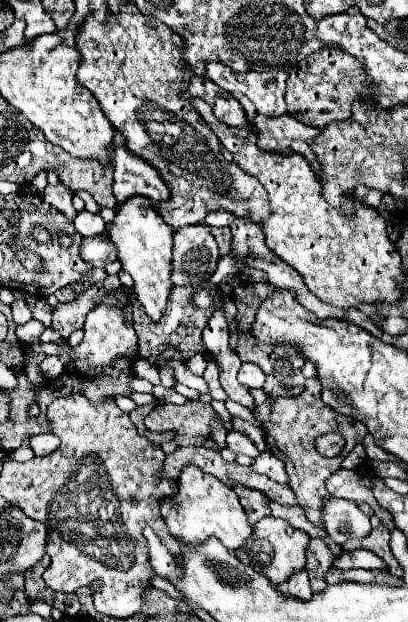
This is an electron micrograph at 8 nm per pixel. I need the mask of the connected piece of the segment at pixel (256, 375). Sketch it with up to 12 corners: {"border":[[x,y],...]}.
{"border":[[243,363],[237,379],[247,389],[261,389],[265,373]]}

